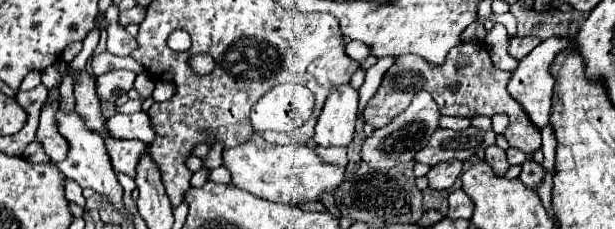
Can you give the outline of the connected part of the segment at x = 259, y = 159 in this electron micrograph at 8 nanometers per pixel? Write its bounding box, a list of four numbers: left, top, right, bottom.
[223,134,345,204]

